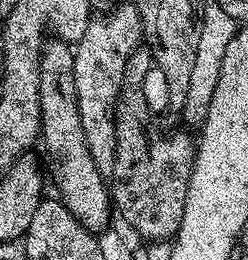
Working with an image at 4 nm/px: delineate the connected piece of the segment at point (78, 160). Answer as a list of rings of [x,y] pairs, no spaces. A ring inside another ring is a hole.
[[[58,39],[44,40],[39,52],[39,98],[41,99],[41,141],[47,147],[47,153],[55,157],[55,185],[59,188],[58,200],[81,222],[86,229],[103,231],[112,224],[113,202],[105,174],[93,163],[89,147],[85,143],[85,133],[81,131],[81,115],[77,107],[77,87],[73,83],[73,59],[75,50],[68,42]]]

